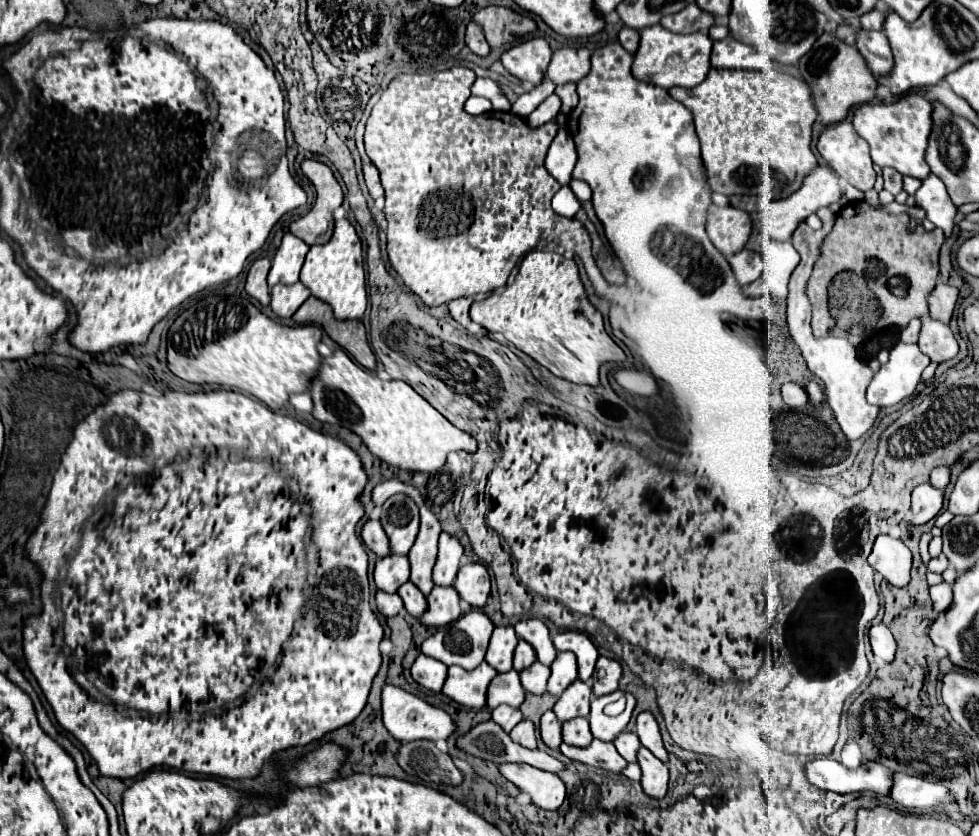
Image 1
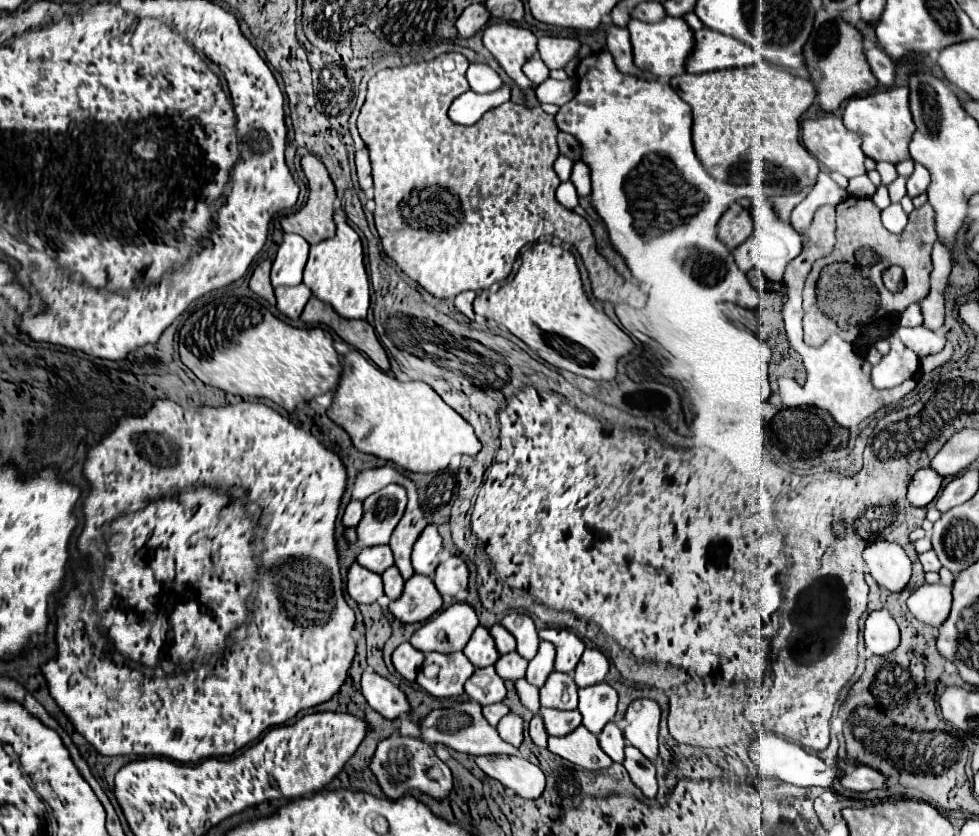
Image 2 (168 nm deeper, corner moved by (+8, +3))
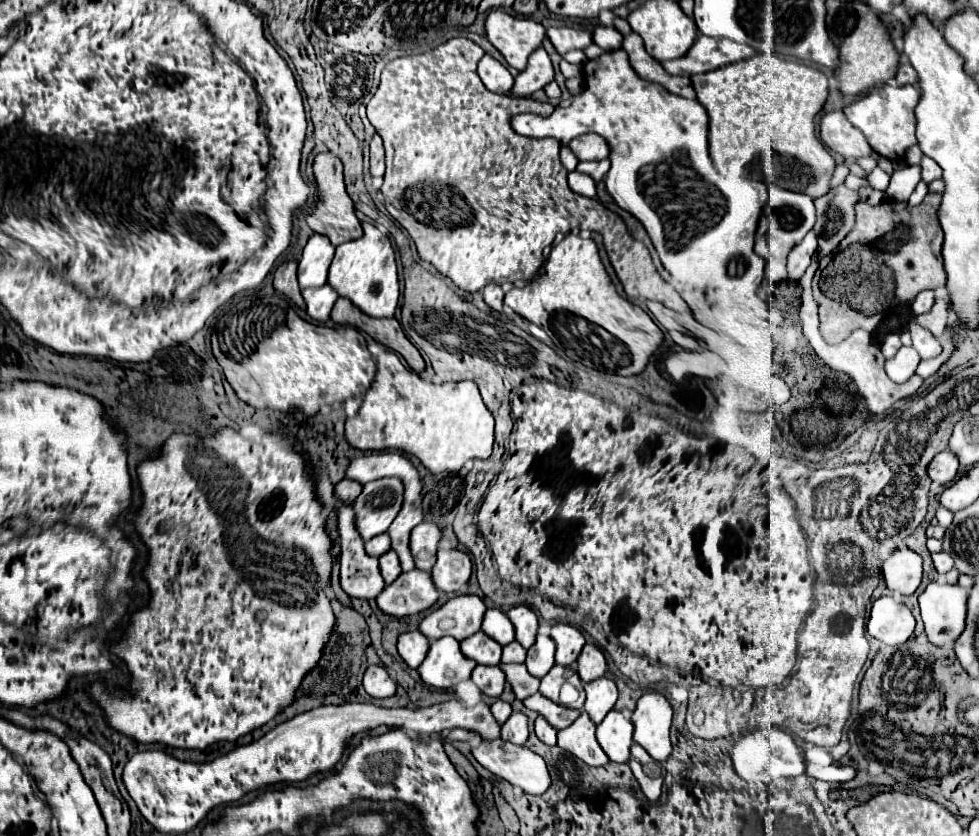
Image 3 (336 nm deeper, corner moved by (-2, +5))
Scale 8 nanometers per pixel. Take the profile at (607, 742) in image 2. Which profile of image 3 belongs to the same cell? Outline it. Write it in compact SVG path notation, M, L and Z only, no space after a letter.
M610 711L596 729L596 737L610 761L626 763L630 759L634 725L620 711Z

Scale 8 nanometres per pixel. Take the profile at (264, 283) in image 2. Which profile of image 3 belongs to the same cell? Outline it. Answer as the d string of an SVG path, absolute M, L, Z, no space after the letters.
M288 261L288 263L282 263L278 265L278 269L274 271L274 279L272 279L272 285L278 293L286 295L288 299L292 299L300 309L304 309L304 301L302 301L302 295L300 295L300 287L296 283L296 263L294 261Z

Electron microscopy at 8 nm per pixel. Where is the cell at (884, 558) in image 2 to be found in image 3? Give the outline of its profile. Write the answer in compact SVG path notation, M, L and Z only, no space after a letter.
M900 547L884 561L882 577L890 591L912 595L922 581L922 557L908 547Z

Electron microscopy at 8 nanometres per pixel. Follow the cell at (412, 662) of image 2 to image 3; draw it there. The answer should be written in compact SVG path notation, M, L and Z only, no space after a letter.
M418 631L402 633L398 639L398 653L410 669L418 669L422 665L422 661L426 659L428 647L430 647L428 639L422 637L422 633Z

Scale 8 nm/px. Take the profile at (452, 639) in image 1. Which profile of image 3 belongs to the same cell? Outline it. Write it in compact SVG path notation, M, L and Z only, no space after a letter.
M458 595L424 617L420 623L420 633L428 637L428 641L438 641L444 635L464 641L480 631L484 613L486 605L478 595Z

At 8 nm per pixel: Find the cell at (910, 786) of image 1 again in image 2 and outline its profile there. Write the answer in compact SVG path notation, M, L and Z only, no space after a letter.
M858 765L856 769L848 769L844 771L844 779L840 779L840 787L844 789L852 789L852 791L870 791L870 789L886 789L886 777L882 773L878 773L872 767L866 765Z

